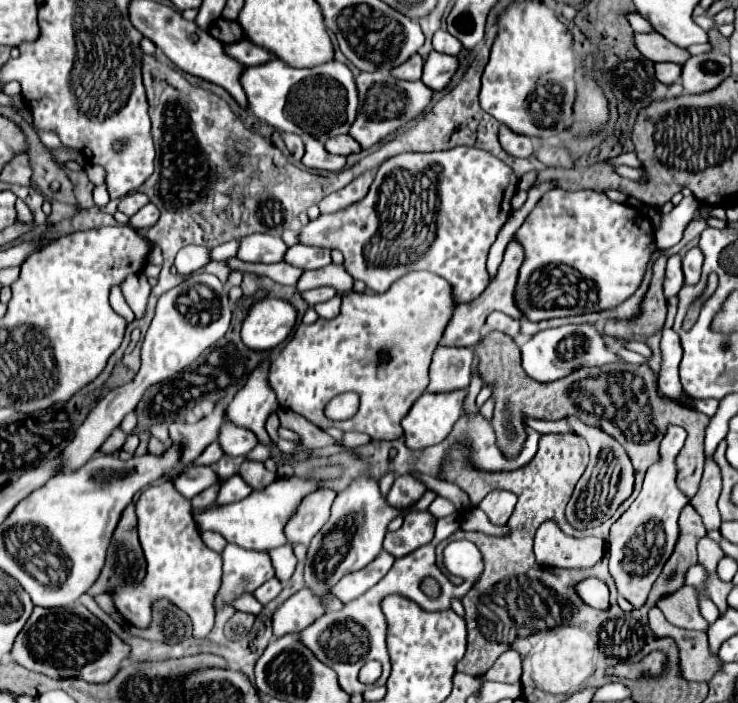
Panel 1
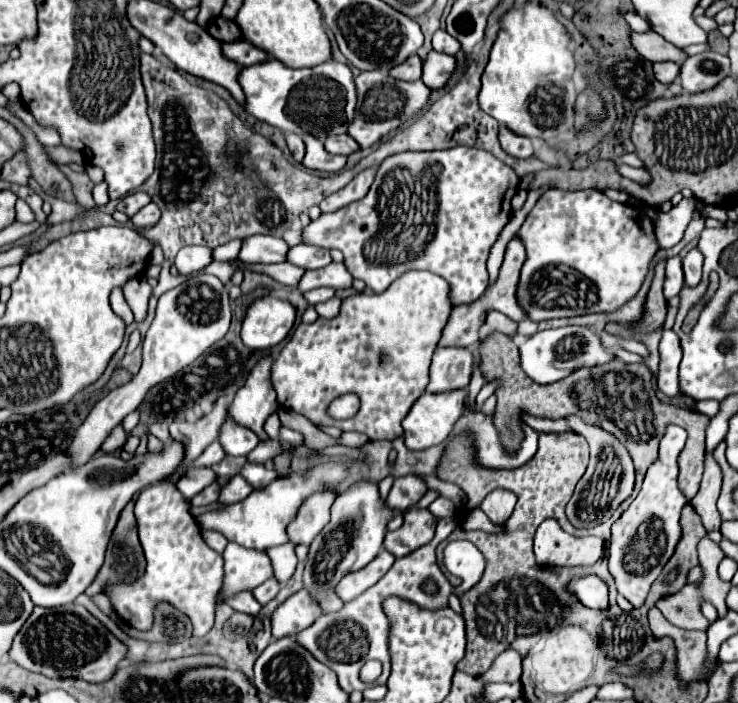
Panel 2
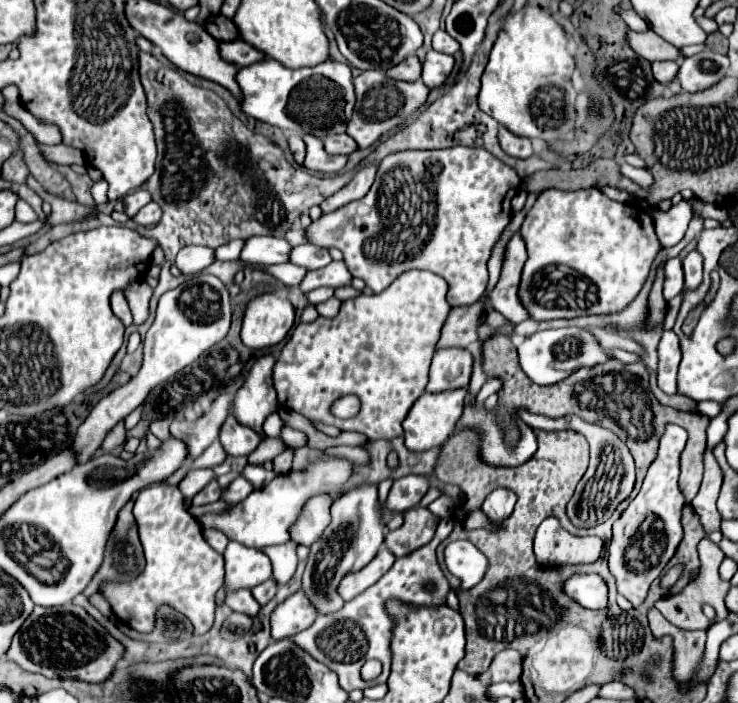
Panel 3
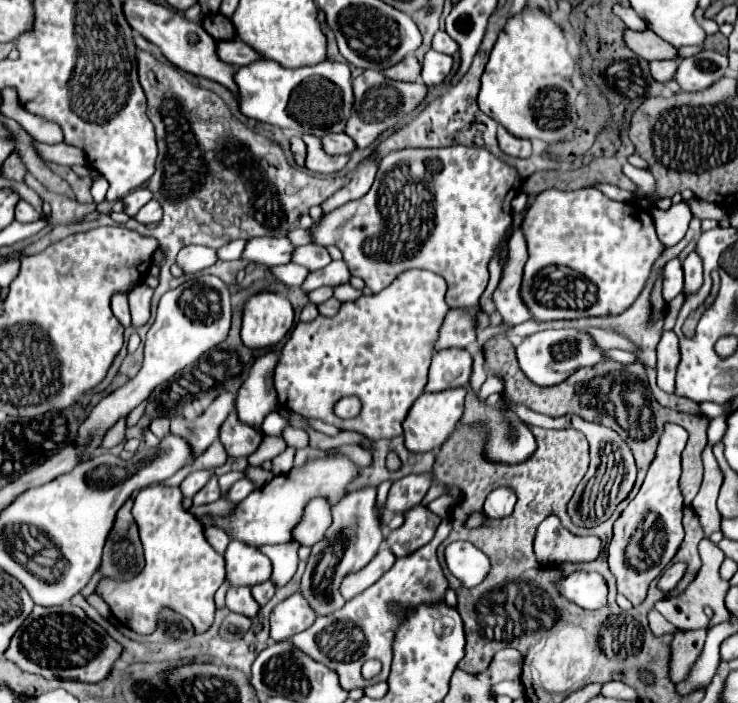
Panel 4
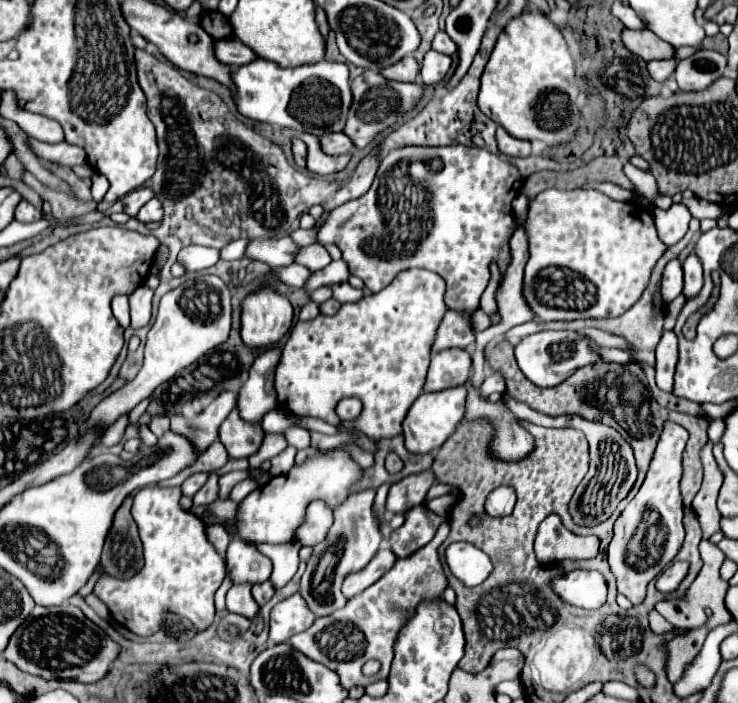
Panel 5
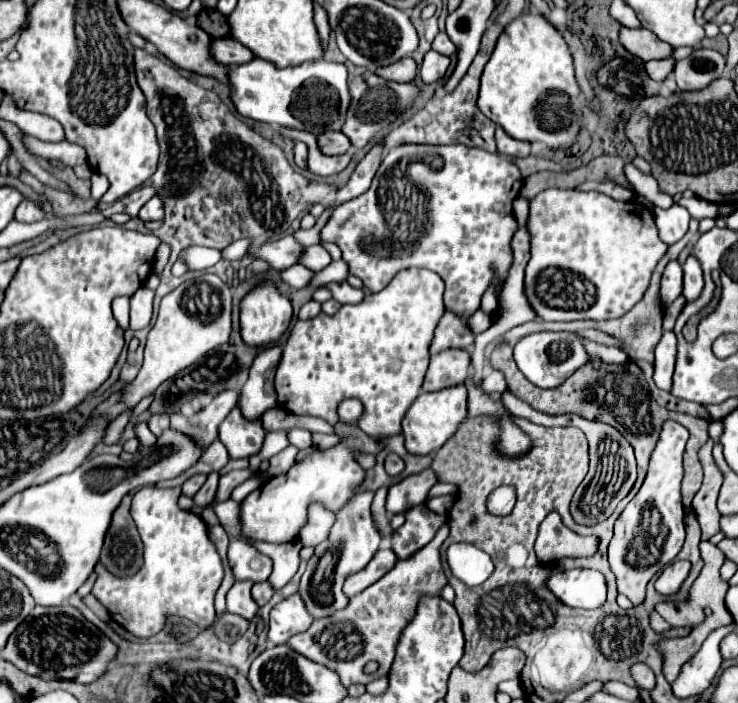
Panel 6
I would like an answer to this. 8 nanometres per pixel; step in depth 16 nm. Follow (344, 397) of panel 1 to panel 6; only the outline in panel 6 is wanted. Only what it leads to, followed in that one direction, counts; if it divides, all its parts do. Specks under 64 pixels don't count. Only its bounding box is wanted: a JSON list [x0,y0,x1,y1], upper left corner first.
[240,398,380,544]

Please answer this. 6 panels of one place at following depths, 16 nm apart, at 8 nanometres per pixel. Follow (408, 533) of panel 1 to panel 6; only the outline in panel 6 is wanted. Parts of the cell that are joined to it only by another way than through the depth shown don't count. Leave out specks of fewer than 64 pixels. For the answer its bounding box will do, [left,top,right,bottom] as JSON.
[390,504,446,558]

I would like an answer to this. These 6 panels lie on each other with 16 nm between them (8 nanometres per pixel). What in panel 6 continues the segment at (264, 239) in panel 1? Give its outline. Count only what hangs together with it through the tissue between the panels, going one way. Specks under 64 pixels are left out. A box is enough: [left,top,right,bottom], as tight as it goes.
[246,236,302,270]

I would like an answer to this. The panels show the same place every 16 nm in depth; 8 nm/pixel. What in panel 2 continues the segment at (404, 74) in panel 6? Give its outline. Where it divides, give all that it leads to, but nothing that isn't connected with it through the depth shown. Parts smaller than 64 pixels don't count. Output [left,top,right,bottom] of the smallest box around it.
[390,54,422,80]

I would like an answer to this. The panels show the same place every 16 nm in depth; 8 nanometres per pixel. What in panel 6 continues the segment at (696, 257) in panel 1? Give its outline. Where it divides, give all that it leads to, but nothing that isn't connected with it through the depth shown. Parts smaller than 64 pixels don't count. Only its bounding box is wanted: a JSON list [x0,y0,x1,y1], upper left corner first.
[682,254,704,300]

